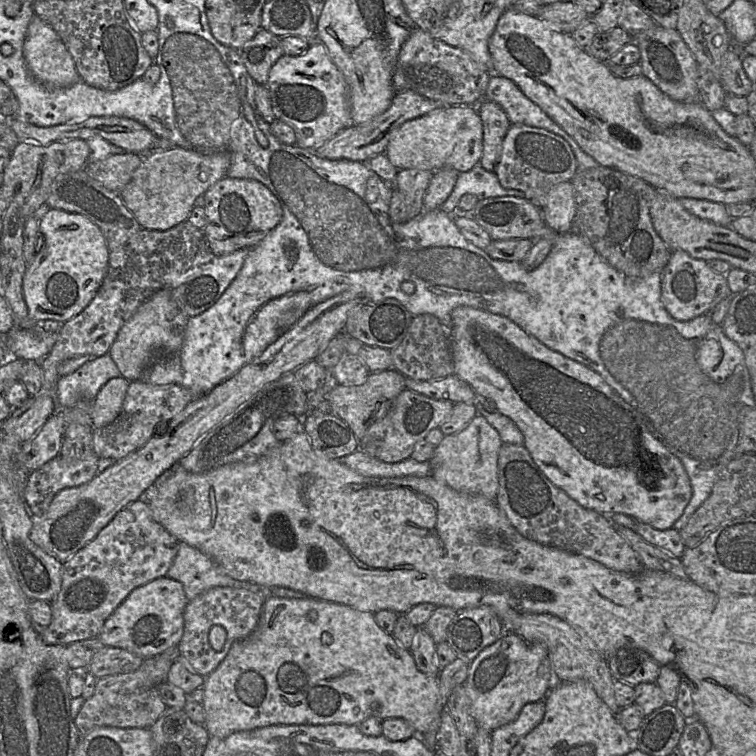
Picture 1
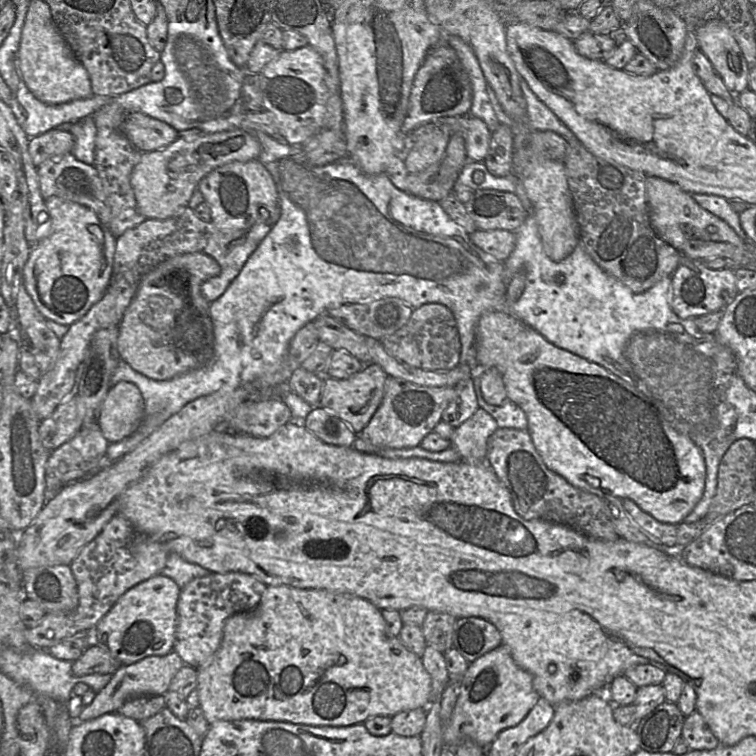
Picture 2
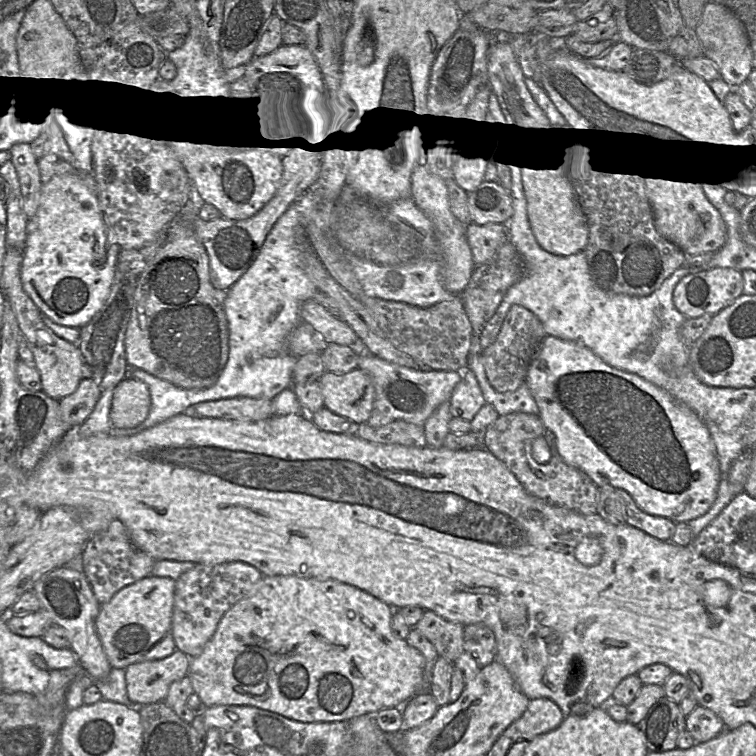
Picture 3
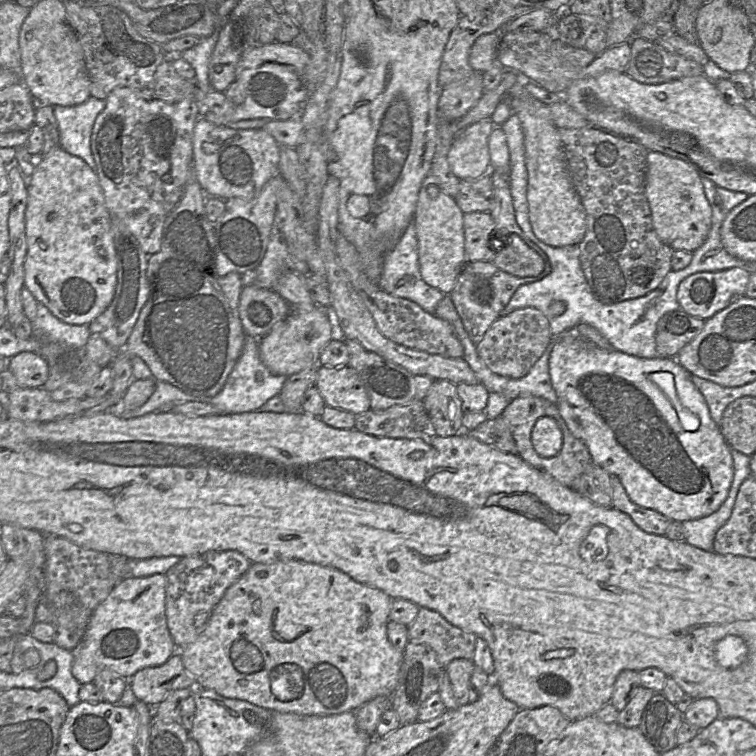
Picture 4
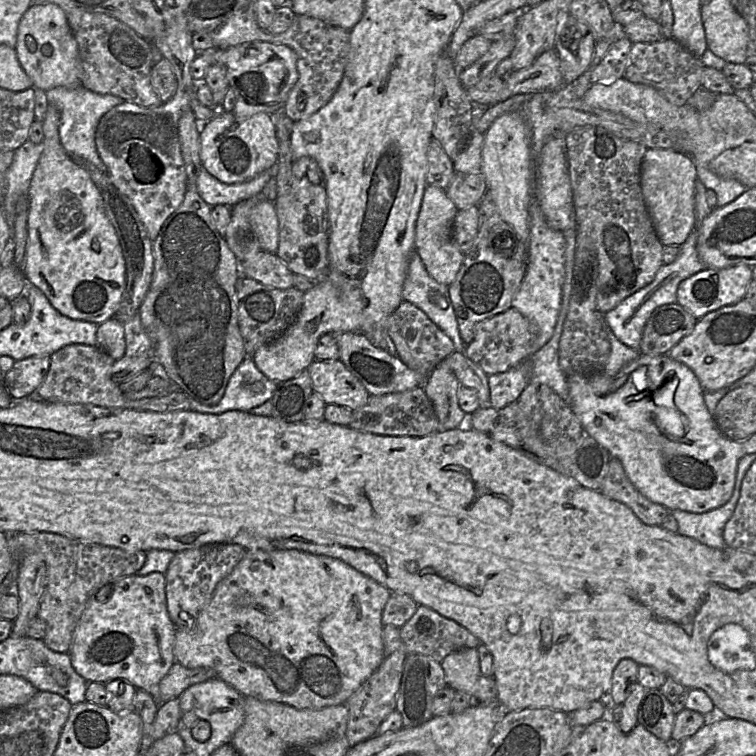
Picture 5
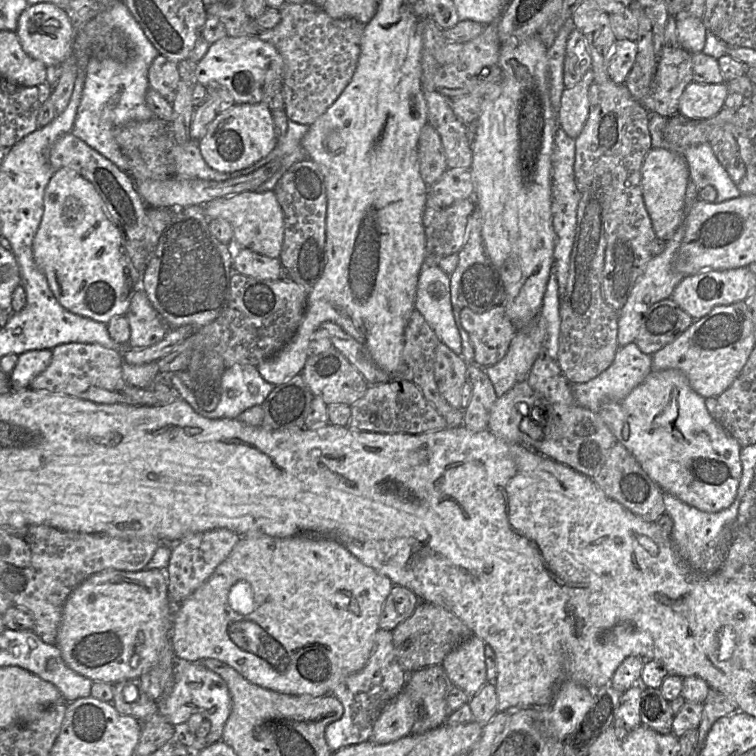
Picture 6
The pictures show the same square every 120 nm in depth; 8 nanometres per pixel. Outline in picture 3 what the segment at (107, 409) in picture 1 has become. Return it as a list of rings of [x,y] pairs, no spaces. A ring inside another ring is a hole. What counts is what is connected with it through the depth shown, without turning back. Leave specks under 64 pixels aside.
[[[131,377],[123,379],[115,388],[110,411],[113,428],[128,429],[144,422],[151,406],[148,386]]]

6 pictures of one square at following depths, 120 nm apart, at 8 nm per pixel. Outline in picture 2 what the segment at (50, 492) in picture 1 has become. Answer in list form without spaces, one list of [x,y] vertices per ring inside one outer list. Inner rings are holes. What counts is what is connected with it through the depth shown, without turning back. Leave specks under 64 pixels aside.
[[[99,425],[95,428],[81,429],[72,439],[51,451],[45,467],[45,504],[53,500],[60,490],[69,483],[89,479],[98,473],[100,460],[106,456],[109,442],[103,436]]]

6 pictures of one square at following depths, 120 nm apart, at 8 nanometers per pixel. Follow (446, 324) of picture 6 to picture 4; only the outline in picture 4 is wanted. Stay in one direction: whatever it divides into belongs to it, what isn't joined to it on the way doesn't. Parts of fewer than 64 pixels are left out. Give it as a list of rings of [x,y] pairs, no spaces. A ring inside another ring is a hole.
[[[413,221],[385,254],[378,286],[392,296],[411,300],[429,314],[435,314],[437,305],[445,297],[445,294],[431,287],[422,279],[419,267],[418,241]]]

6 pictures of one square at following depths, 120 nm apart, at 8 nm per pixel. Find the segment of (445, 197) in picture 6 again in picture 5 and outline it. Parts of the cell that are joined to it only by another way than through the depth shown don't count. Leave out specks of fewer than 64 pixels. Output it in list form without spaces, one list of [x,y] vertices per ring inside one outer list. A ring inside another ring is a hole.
[[[455,172],[455,175],[445,189],[449,199],[458,210],[469,206],[477,206],[487,193],[487,183],[482,173],[463,174]]]

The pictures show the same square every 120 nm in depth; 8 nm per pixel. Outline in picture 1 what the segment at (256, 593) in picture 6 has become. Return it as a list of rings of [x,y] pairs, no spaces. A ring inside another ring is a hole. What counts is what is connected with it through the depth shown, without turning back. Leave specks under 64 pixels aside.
[[[269,594],[264,601],[256,628],[245,638],[235,641],[223,661],[205,679],[202,706],[205,712],[204,727],[210,736],[225,738],[238,731],[249,731],[270,725],[292,724],[347,724],[358,725],[368,718],[381,720],[401,718],[410,723],[419,736],[430,730],[438,730],[442,711],[438,676],[427,675],[417,669],[411,653],[402,648],[394,637],[382,630],[376,623],[374,614],[362,612],[350,606],[328,602],[312,597],[282,598]]]

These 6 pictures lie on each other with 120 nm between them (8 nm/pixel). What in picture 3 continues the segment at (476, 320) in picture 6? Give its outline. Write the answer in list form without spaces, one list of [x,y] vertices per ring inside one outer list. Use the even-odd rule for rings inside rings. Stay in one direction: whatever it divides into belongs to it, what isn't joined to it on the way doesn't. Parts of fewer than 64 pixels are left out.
[[[520,305],[510,307],[496,340],[481,353],[486,377],[494,390],[499,393],[513,392],[524,383],[528,368],[547,335],[534,313]]]

